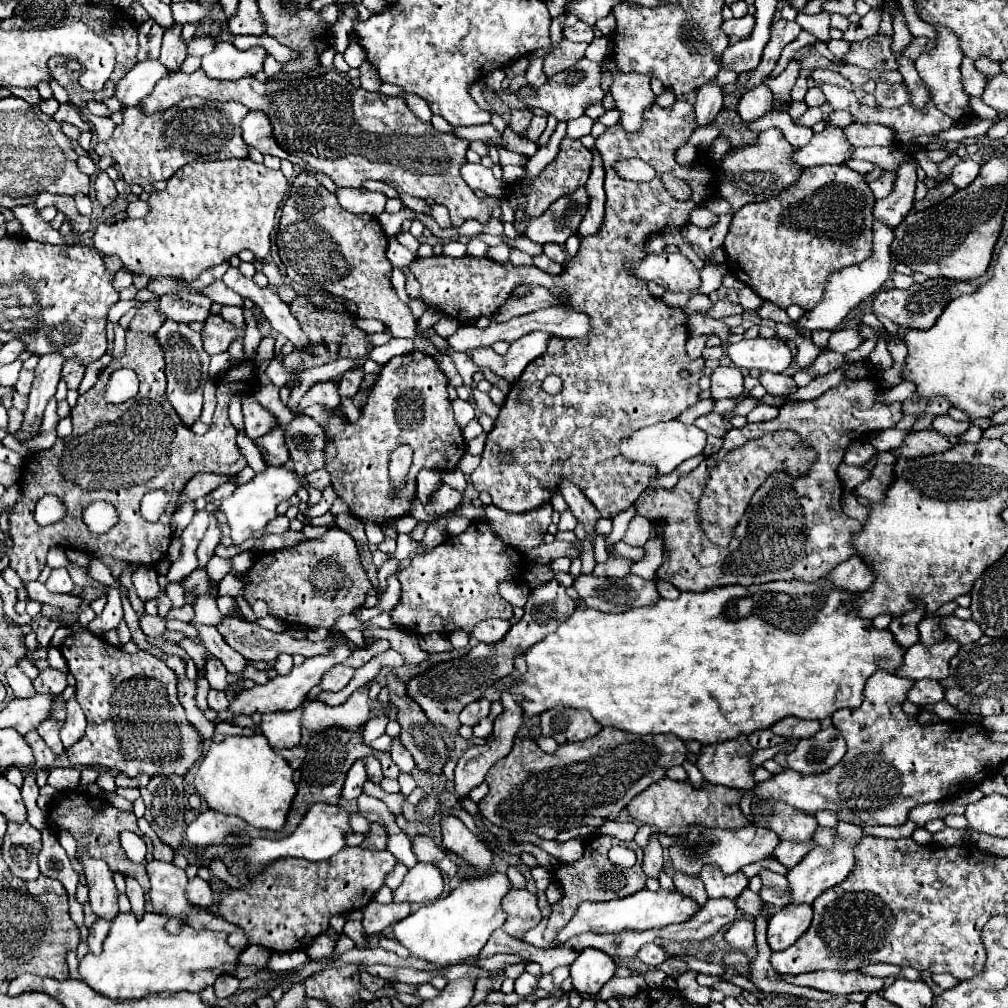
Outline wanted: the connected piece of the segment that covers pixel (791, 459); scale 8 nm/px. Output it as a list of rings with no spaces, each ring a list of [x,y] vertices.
[[[778,431],[758,439],[748,441],[742,449],[734,449],[726,453],[726,457],[716,467],[713,467],[708,477],[708,483],[698,501],[698,521],[706,537],[718,547],[726,547],[730,543],[734,525],[742,519],[750,497],[762,485],[762,481],[776,471],[784,471],[790,477],[800,477],[810,471],[810,465],[816,461],[816,453],[802,445],[802,439],[794,431]]]

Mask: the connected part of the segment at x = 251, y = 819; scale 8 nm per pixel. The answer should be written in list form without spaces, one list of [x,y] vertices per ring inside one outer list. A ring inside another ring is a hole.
[[[264,735],[226,737],[220,743],[212,743],[198,765],[194,787],[210,809],[236,815],[256,829],[272,831],[284,827],[296,793],[290,765],[268,745]]]

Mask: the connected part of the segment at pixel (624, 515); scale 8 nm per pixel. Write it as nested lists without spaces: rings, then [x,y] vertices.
[[[632,505],[630,509],[620,512],[618,515],[616,515],[616,517],[612,519],[613,524],[612,531],[610,534],[605,536],[606,548],[609,557],[614,555],[610,547],[623,539],[630,521],[635,516],[636,508],[635,505]]]

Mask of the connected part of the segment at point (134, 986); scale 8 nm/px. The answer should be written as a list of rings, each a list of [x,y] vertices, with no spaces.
[[[120,913],[110,927],[108,937],[104,939],[104,951],[100,955],[86,955],[80,961],[80,977],[98,993],[110,997],[110,999],[140,999],[148,993],[178,993],[178,991],[190,991],[200,993],[202,989],[214,985],[216,977],[228,973],[224,969],[226,963],[240,965],[238,957],[244,949],[234,949],[228,945],[226,933],[210,933],[210,931],[196,931],[190,925],[184,925],[178,933],[168,933],[164,929],[166,917],[162,913],[146,913],[140,921],[134,917],[134,913]]]

